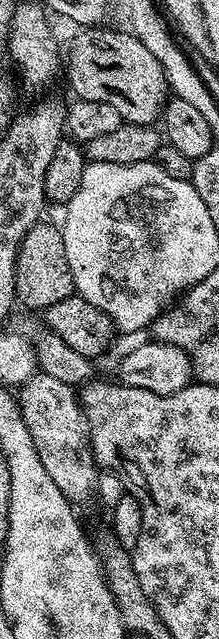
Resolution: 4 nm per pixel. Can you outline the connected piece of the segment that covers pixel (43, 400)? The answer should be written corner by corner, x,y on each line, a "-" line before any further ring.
35,373
26,383
17,388
16,398
18,407
24,417
24,425
28,425
28,433
32,433
32,441
38,450
40,461
44,469
48,469
48,477
64,493
64,497
75,505
86,503
95,498
97,492
97,479
100,468
94,462
94,450
90,447
90,430
82,412
82,404
75,388
64,381
56,381
56,377

